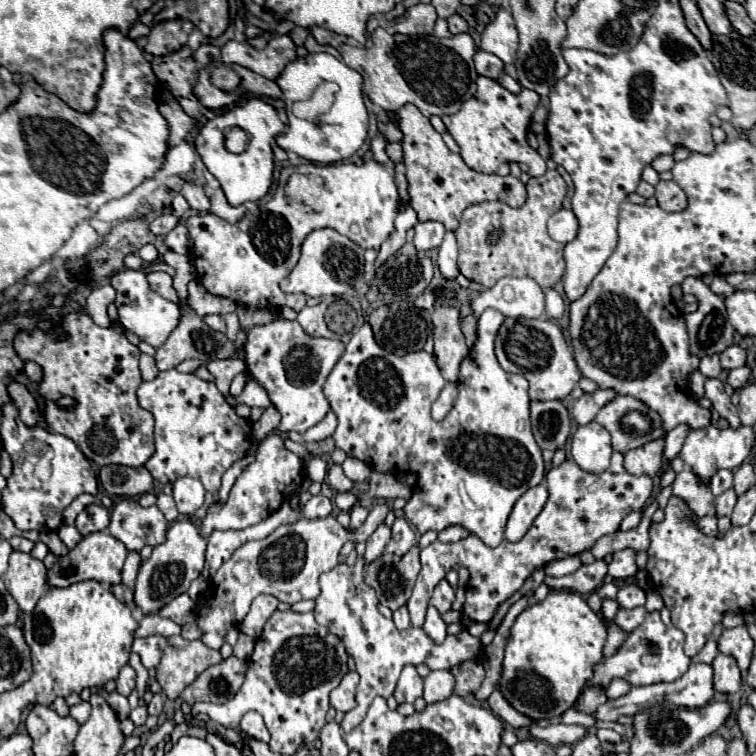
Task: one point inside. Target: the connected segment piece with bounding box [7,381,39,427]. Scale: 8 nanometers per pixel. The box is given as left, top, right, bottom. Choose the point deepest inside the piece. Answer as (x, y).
(22, 399)

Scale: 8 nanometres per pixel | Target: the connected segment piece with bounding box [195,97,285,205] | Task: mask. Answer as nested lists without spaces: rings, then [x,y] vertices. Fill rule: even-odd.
[[[249,97],[239,107],[227,109],[203,125],[203,129],[199,131],[199,137],[195,139],[195,149],[201,155],[205,167],[211,171],[211,175],[221,183],[221,189],[225,191],[225,197],[231,205],[243,205],[245,201],[257,201],[267,195],[273,181],[271,139],[277,137],[283,129],[285,125],[277,117],[275,107],[265,103],[259,97]],[[227,127],[239,127],[249,135],[249,143],[243,153],[231,153],[225,147],[225,133],[223,132]]]

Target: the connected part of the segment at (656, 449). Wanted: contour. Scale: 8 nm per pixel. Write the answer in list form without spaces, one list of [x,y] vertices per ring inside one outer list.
[[[655,439],[649,441],[643,447],[631,449],[625,453],[625,469],[633,475],[651,475],[655,477],[657,473],[661,473],[663,469],[663,447],[665,447],[665,439]]]

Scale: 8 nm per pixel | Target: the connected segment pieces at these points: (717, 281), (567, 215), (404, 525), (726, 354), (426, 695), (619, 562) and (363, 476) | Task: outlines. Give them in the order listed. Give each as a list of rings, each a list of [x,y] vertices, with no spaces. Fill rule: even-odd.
[[[717,274],[714,276],[710,288],[715,294],[720,294],[725,297],[731,295],[735,291],[733,287],[731,287],[731,285],[727,283],[727,281],[725,280],[725,276],[721,274]]]
[[[559,209],[549,217],[549,235],[559,243],[569,243],[577,237],[577,217],[573,211]]]
[[[395,519],[395,523],[393,523],[393,539],[389,541],[385,551],[393,553],[393,555],[405,555],[411,549],[413,543],[415,543],[415,533],[409,527],[409,523],[405,519]]]
[[[729,345],[719,357],[721,357],[721,367],[725,367],[725,369],[741,367],[741,365],[745,365],[745,359],[747,359],[745,349],[739,345]]]
[[[431,671],[425,677],[425,689],[423,689],[423,699],[427,703],[435,703],[441,699],[447,699],[453,693],[453,677],[449,671]]]
[[[623,549],[613,553],[613,561],[609,563],[609,575],[615,579],[627,579],[637,573],[635,565],[635,551],[633,549]]]
[[[347,457],[341,467],[343,467],[345,475],[347,475],[349,479],[353,479],[355,483],[357,483],[357,481],[359,481],[359,483],[361,483],[361,481],[367,481],[367,479],[369,479],[369,473],[371,473],[371,467],[369,467],[367,463],[355,459],[355,457]]]

